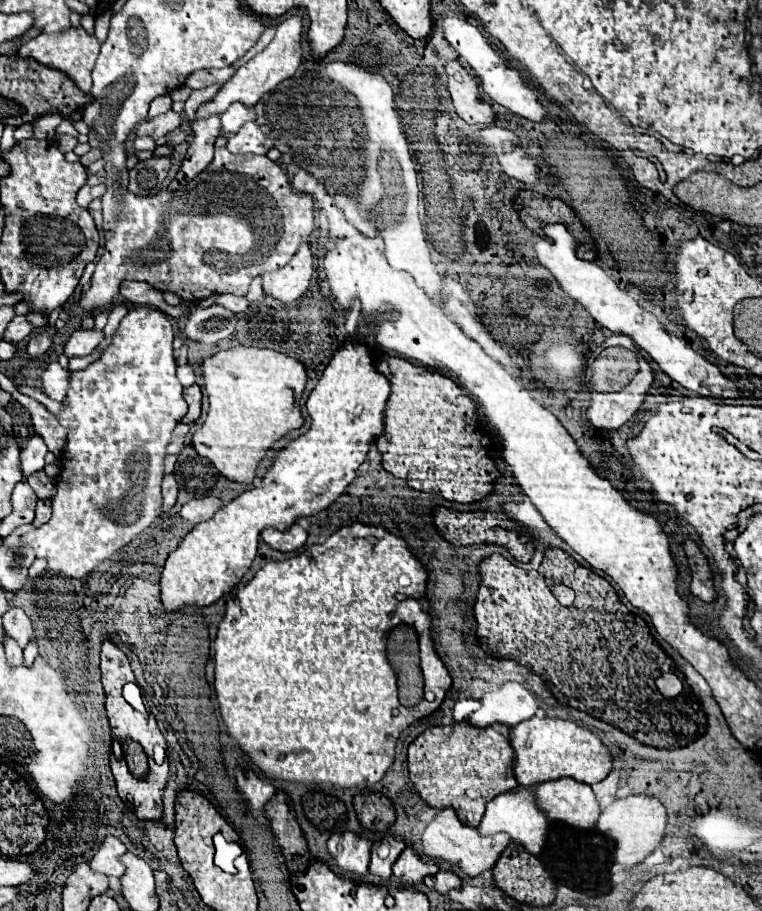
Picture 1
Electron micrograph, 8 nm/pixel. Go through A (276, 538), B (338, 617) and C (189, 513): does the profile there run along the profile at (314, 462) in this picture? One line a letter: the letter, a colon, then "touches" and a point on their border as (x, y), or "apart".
A: touches (276, 528)
B: touches (233, 588)
C: touches (211, 517)

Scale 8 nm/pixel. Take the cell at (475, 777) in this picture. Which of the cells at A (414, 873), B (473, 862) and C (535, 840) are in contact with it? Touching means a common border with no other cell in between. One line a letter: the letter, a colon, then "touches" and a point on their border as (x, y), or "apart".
A: apart
B: touches (458, 816)
C: touches (490, 800)

